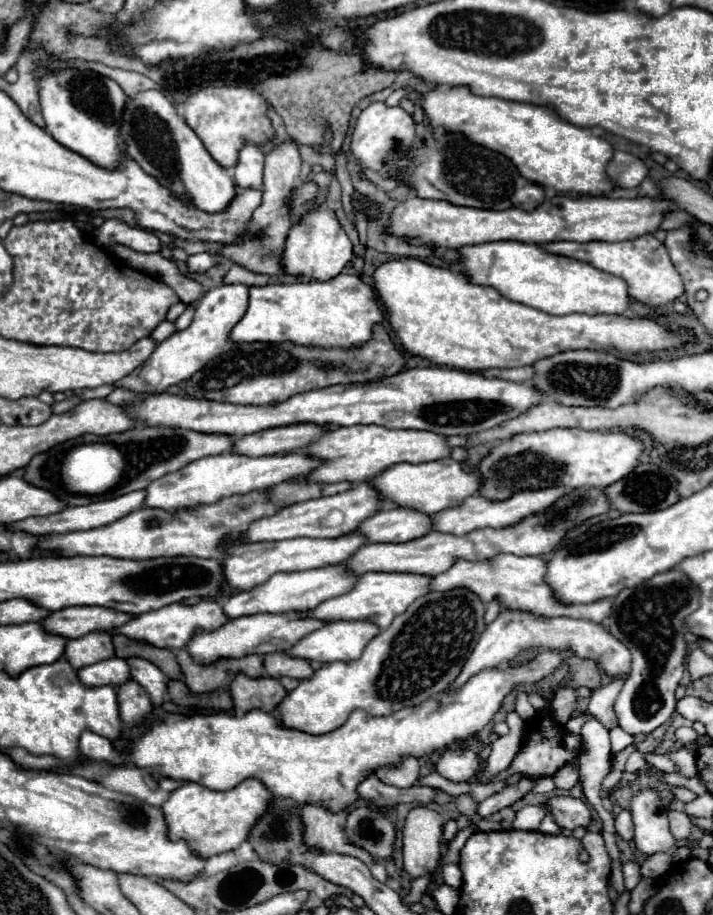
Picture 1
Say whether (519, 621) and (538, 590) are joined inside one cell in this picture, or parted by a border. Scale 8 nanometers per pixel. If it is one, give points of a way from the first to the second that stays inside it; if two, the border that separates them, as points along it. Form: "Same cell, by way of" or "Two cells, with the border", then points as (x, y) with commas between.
Two cells, with the border (501, 610), (531, 612), (546, 618), (568, 617), (576, 620), (589, 620), (590, 622), (604, 625)

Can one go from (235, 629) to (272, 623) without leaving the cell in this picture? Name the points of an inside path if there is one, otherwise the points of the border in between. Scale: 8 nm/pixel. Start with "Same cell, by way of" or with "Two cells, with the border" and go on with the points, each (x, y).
Same cell, by way of (238, 637)

